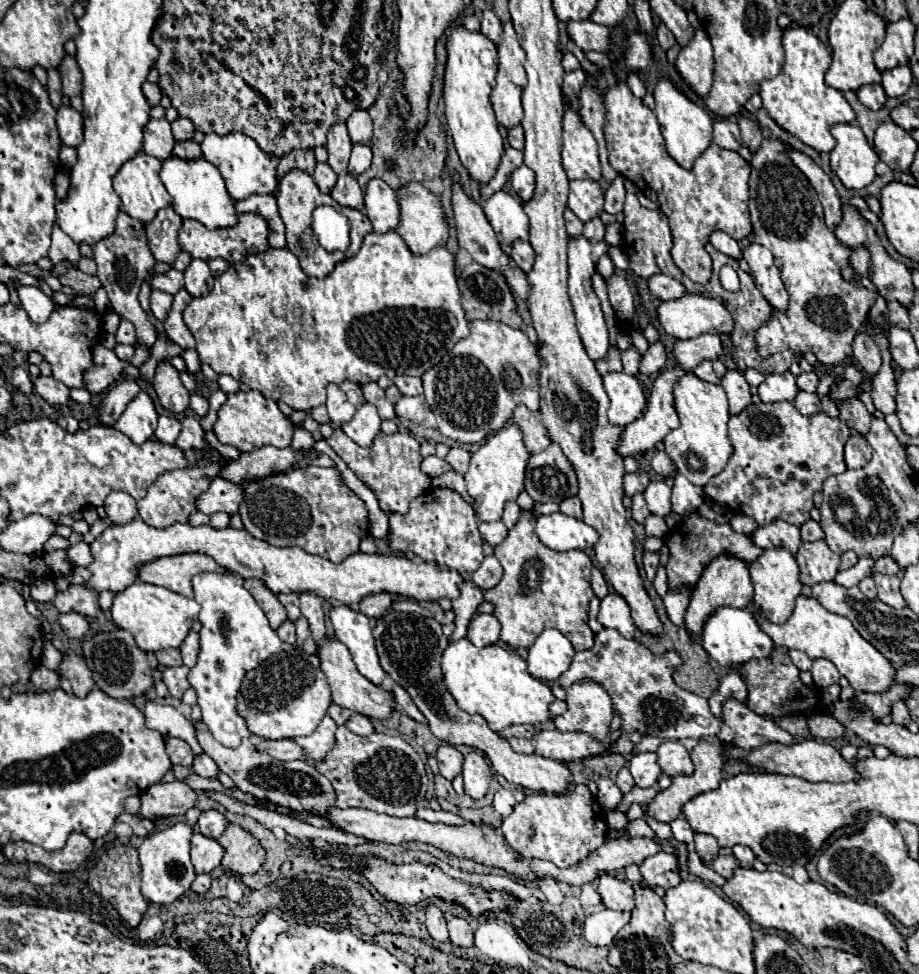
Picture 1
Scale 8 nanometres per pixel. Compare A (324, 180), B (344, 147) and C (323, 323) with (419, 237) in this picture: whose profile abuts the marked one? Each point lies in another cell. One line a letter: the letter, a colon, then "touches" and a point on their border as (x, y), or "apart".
A: apart
B: apart
C: touches (410, 249)

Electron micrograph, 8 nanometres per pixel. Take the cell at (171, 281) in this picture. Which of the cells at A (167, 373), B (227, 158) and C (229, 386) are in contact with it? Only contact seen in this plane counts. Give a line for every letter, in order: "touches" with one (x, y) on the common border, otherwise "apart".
A: apart
B: apart
C: apart

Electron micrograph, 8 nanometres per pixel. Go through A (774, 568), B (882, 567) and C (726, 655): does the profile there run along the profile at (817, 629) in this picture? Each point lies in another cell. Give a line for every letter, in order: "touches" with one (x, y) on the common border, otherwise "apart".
A: touches (773, 621)
B: apart
C: touches (760, 627)

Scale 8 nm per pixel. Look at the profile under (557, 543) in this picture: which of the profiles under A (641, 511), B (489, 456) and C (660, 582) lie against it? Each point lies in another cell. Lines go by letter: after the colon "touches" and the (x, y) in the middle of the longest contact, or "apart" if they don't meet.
A: apart
B: apart
C: apart

